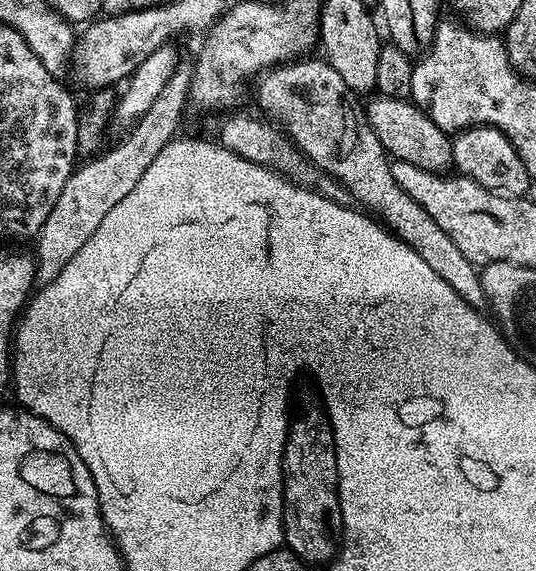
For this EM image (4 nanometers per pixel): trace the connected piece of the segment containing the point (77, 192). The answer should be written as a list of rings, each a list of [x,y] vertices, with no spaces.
[[[179,62],[174,68],[172,78],[160,90],[156,102],[148,106],[146,113],[135,122],[133,128],[125,133],[122,144],[110,149],[104,156],[90,158],[86,165],[75,167],[74,172],[64,182],[64,190],[60,190],[60,198],[56,198],[56,206],[52,206],[52,214],[44,222],[36,237],[36,280],[39,285],[52,282],[68,262],[96,234],[96,226],[104,222],[104,214],[116,206],[140,182],[144,170],[152,166],[156,154],[168,146],[170,140],[179,135],[178,123],[182,120],[182,111],[188,108],[190,98],[190,83],[194,73],[193,63]]]

